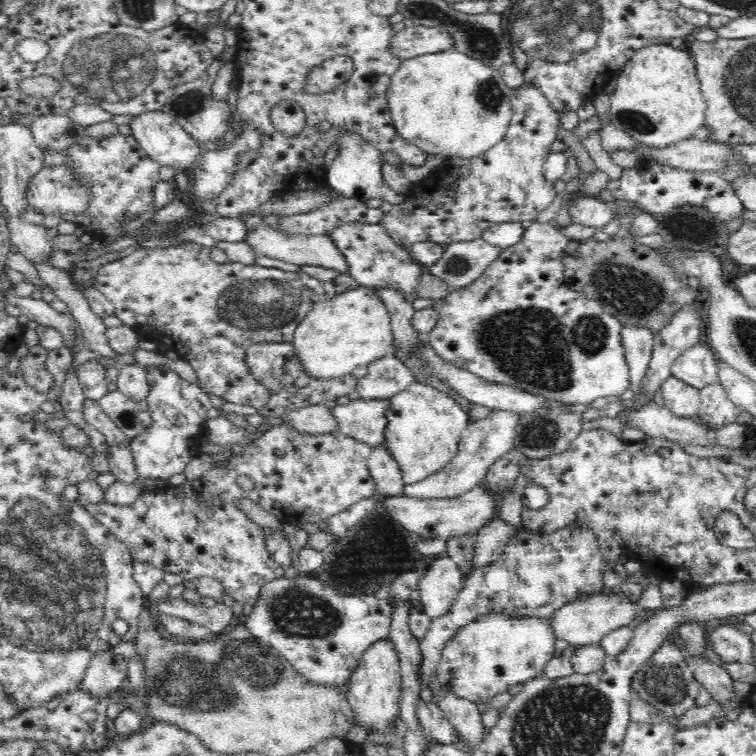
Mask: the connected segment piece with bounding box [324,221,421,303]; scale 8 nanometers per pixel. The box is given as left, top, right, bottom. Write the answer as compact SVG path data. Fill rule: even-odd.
M342 222L339 226L332 227L324 236L330 238L346 257L351 275L362 287L372 288L379 283L394 282L406 291L411 303L416 299L412 292L420 278L421 269L408 250L396 244L378 223Z

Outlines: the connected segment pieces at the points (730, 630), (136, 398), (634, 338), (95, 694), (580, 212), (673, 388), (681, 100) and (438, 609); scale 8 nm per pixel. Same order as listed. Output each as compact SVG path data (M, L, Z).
M722 624L706 634L712 650L720 655L725 663L751 662L751 636L741 632L736 625Z
M128 359L127 364L119 368L117 385L117 389L126 398L136 403L147 402L149 397L147 372L140 365Z
M620 324L620 344L624 349L624 356L629 366L630 390L634 390L635 383L643 378L647 370L646 364L650 360L652 350L653 330L647 326L634 324Z
M99 651L88 660L82 680L76 684L78 691L92 698L106 698L118 688L127 672L127 660L110 651Z
M596 197L576 199L569 208L569 214L574 225L584 226L595 231L600 231L618 215L616 210Z
M671 377L662 383L658 401L676 416L695 418L701 404L699 392L700 389Z
M653 42L634 52L627 60L622 71L616 76L616 88L610 95L611 124L626 132L636 142L656 149L666 149L677 142L694 137L696 130L704 125L706 102L699 90L699 82L694 70L694 61L681 44L671 47L663 42Z
M447 553L430 559L430 568L420 580L423 614L434 620L448 614L463 588L461 570Z

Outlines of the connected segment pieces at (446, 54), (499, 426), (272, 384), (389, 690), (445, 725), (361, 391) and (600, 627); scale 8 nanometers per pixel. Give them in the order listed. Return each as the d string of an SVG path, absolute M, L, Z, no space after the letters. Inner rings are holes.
M448 50L403 59L390 82L388 101L396 131L406 141L418 145L430 155L471 158L489 150L490 146L503 138L511 120L511 95L512 90L504 83L499 69L486 66L468 54Z
M496 408L490 409L490 412L484 418L469 421L464 430L462 430L460 438L458 438L458 450L455 451L454 456L440 470L436 470L430 474L428 478L414 484L405 484L402 494L415 496L416 498L448 498L448 496L458 496L458 494L474 488L474 484L486 474L486 468L494 462L494 459L500 458L502 454L506 454L506 451L514 446L514 438L517 433L517 424L520 416L521 414L517 410L500 410Z
M260 342L249 346L245 353L245 362L260 383L265 384L269 390L276 390L281 376L280 366L284 364L286 358L293 355L294 349L291 348L290 342Z
M376 639L360 656L356 668L352 670L349 690L345 697L351 710L373 730L382 730L399 714L398 692L402 686L401 658L394 640Z
M418 698L417 702L417 722L420 725L422 734L428 739L438 744L449 745L455 741L454 727L450 725L436 701L426 701Z
M387 353L367 364L368 374L357 380L359 398L364 400L388 399L400 390L406 390L416 380L412 368L396 354Z
M622 592L608 594L608 596L596 593L564 603L563 606L554 610L554 614L546 620L546 624L550 625L551 633L557 640L565 640L570 646L578 648L586 644L600 644L605 634L617 630L619 626L629 624L638 611L637 605L631 603Z

